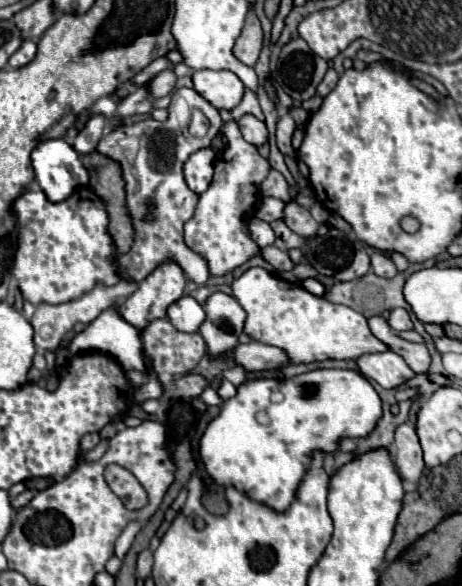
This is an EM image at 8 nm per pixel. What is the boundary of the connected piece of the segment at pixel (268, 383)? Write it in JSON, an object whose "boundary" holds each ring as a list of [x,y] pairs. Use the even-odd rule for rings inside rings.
{"boundary":[[[331,368],[331,370],[305,372],[305,374],[299,374],[299,376],[293,376],[293,378],[283,378],[283,380],[275,380],[275,378],[245,380],[241,386],[237,386],[237,394],[233,398],[225,400],[221,404],[221,412],[209,422],[207,430],[203,432],[203,436],[199,440],[199,456],[203,460],[203,466],[205,466],[207,474],[209,474],[209,478],[215,484],[219,484],[223,488],[233,486],[239,492],[243,492],[247,498],[251,498],[251,500],[255,500],[259,504],[267,504],[275,512],[285,512],[291,506],[291,502],[295,500],[295,496],[297,496],[297,488],[299,488],[299,484],[303,480],[303,474],[311,468],[311,456],[313,456],[313,452],[319,450],[319,452],[325,452],[325,454],[335,454],[339,450],[339,440],[341,438],[363,438],[363,436],[367,436],[375,428],[375,424],[377,424],[379,418],[381,418],[381,398],[375,392],[375,388],[369,384],[369,380],[365,376],[361,376],[359,372],[355,372],[355,370],[337,370],[337,368]],[[259,414],[265,414],[267,420],[261,422]]]}

